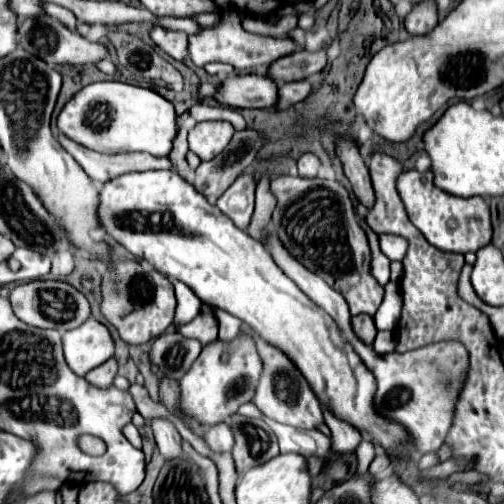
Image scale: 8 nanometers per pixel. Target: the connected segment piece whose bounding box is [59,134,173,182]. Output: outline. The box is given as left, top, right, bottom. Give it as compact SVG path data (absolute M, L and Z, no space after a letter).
M59 134L61 146L77 160L77 164L91 176L93 180L107 182L125 172L139 170L173 170L173 162L169 156L149 156L147 152L131 152L131 154L101 154L89 148L81 148L81 144L69 140Z

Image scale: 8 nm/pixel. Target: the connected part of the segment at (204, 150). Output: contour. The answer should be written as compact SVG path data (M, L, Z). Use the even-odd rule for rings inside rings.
M199 122L189 130L189 150L201 160L213 160L229 144L233 132L231 122Z

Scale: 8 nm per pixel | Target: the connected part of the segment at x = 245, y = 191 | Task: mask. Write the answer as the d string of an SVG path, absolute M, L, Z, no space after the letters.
M241 174L217 200L217 208L229 216L237 228L245 230L255 206L255 182L253 176Z

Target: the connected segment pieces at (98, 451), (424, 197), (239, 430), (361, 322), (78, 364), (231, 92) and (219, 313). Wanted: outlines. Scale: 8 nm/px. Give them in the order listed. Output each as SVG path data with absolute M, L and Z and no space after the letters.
M89 434L79 436L77 442L79 442L82 451L92 456L100 456L106 451L105 443L95 436L89 436Z
M405 170L397 178L397 192L405 204L407 216L411 224L425 236L429 244L433 244L439 250L447 252L477 252L479 248L487 246L491 242L491 220L489 220L489 206L483 198L457 198L453 194L447 194L443 190L437 190L433 184L433 172L417 172L417 170Z
M233 414L229 418L229 428L233 432L233 460L237 472L243 472L255 464L261 464L279 454L277 438L269 432L267 424L257 418L247 418Z
M367 314L353 316L353 330L361 340L365 340L365 344L373 344L377 328L375 328L375 322L371 316L367 316Z
M93 318L85 320L79 328L63 334L63 356L77 376L85 376L113 356L109 330Z
M265 74L233 76L223 82L215 98L231 108L273 108L279 100L279 84Z
M209 306L209 308L211 308L211 312L217 316L217 320L219 320L219 338L225 340L225 342L235 340L241 320L235 318L235 316L231 316L229 312L225 312L225 310L221 310L221 308L215 308L215 306Z

